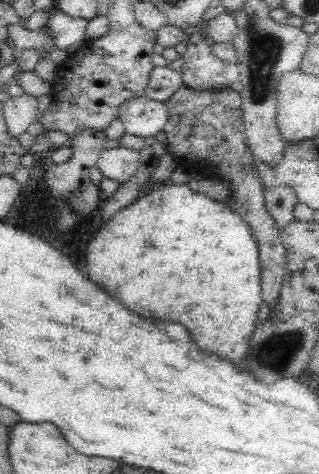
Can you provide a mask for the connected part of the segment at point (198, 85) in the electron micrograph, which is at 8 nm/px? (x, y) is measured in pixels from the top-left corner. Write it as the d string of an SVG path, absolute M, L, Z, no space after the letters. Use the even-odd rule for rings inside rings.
M195 32L187 44L181 74L183 84L194 91L220 91L238 87L240 70L233 64L214 55L208 45Z

